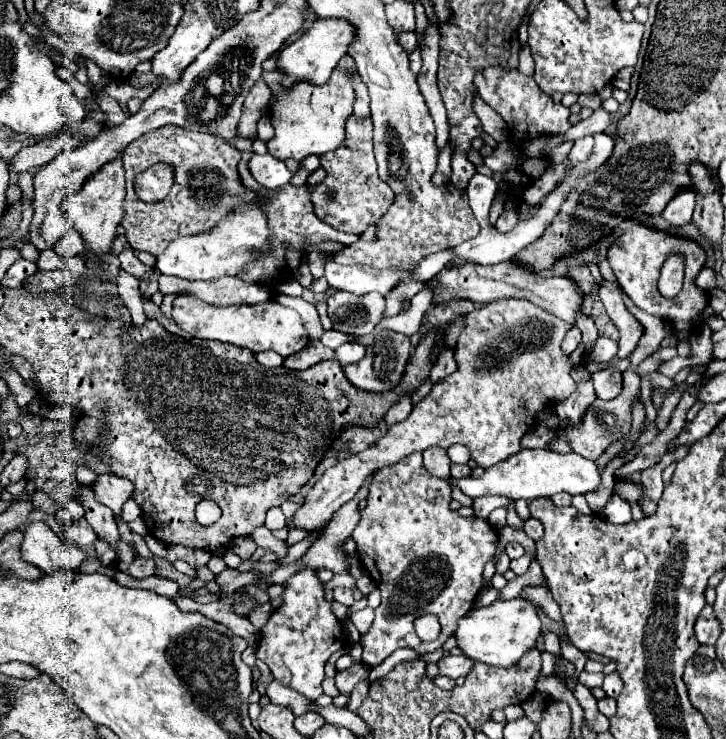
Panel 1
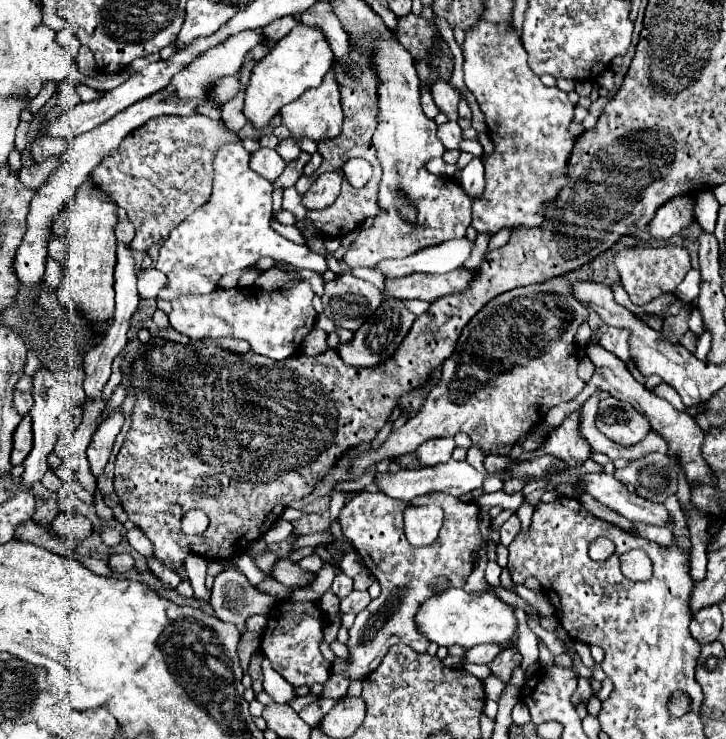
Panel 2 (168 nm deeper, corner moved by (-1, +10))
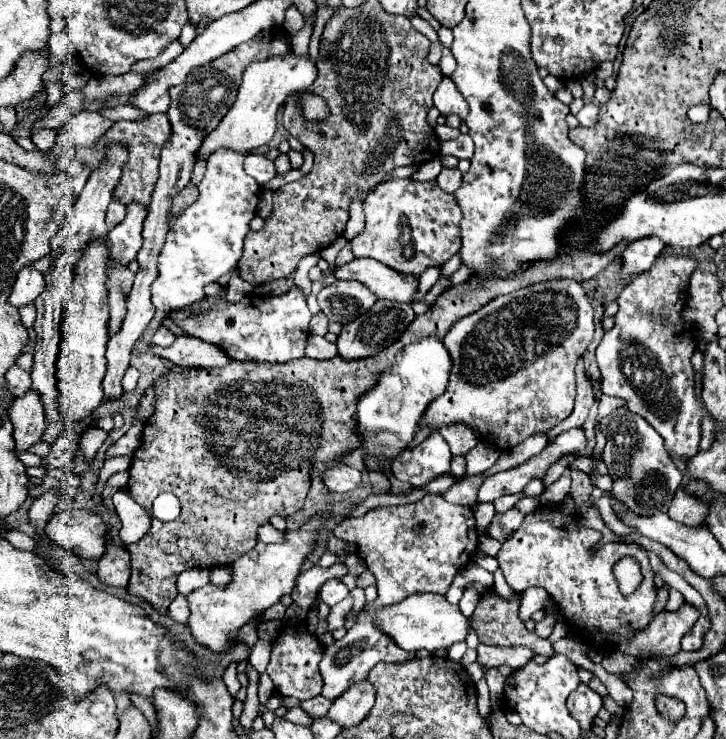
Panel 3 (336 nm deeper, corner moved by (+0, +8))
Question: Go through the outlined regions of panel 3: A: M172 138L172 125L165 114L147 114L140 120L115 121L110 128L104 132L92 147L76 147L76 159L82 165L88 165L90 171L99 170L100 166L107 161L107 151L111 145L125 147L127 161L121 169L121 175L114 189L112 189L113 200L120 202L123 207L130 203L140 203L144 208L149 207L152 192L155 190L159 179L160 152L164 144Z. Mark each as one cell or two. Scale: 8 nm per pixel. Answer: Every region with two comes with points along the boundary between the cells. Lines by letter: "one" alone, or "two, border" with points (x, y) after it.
A: one

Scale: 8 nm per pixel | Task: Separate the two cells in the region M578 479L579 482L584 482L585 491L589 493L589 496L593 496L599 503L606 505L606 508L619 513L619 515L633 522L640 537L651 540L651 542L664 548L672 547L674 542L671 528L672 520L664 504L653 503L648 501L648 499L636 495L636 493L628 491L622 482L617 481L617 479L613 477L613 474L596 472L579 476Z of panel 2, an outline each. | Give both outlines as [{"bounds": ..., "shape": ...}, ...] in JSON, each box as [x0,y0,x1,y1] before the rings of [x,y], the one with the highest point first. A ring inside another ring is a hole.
[{"bounds":[579,472,672,527],"shape":[[[603,472],[579,476],[584,482],[585,491],[593,496],[606,508],[626,517],[635,523],[645,523],[654,527],[671,527],[672,520],[664,504],[657,504],[627,490],[622,482],[617,481],[613,474]]]},{"bounds":[635,523,674,548],"shape":[[[635,523],[640,537],[651,540],[664,548],[672,547],[674,542],[672,528],[654,527],[653,525],[645,525],[645,523]]]}]

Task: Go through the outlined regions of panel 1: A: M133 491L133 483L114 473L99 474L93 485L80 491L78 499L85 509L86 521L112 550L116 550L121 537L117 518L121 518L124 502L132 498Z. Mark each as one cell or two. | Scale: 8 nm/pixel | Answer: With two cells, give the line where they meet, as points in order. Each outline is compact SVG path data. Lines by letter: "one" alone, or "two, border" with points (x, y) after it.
A: two, border (90, 487), (95, 498), (104, 504), (116, 518)

